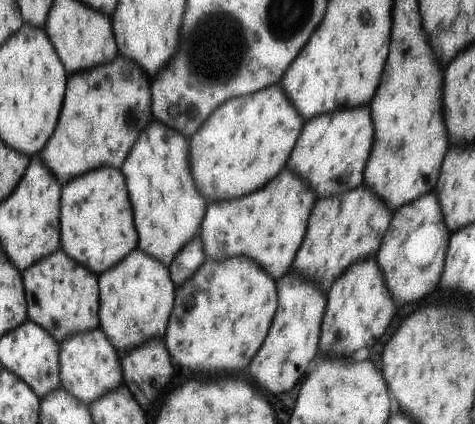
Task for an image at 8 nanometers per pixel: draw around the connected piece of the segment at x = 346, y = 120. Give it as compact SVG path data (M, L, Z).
M370 106L342 108L328 114L314 116L304 124L304 130L292 150L288 166L310 182L314 192L322 198L344 194L364 182L364 166L368 162L374 142L374 122Z

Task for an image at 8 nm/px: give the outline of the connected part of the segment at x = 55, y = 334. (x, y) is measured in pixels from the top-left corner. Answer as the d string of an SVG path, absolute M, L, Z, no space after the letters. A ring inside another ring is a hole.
M62 248L24 270L23 283L27 293L27 319L46 328L58 344L76 332L99 327L98 276L72 260Z

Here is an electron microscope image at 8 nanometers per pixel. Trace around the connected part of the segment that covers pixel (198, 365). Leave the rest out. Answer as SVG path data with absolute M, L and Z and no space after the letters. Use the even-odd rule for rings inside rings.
M234 256L206 262L176 288L176 304L164 334L171 360L196 372L238 372L260 350L276 314L276 282L252 258Z

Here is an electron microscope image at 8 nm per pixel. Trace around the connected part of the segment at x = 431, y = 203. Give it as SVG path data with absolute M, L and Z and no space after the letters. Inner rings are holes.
M428 192L393 213L390 226L380 244L378 262L384 270L392 298L396 302L406 304L418 298L422 300L438 286L444 272L446 249L451 232L444 224L444 214L436 192Z

